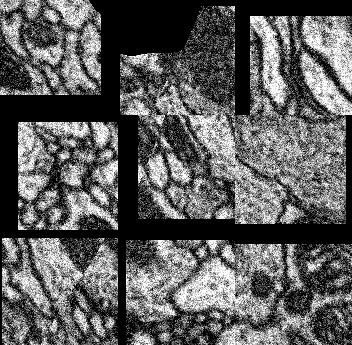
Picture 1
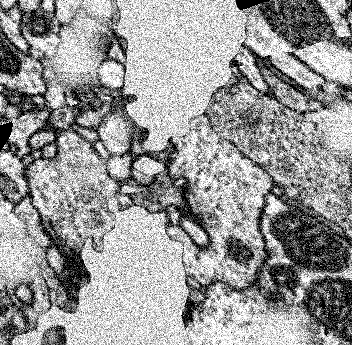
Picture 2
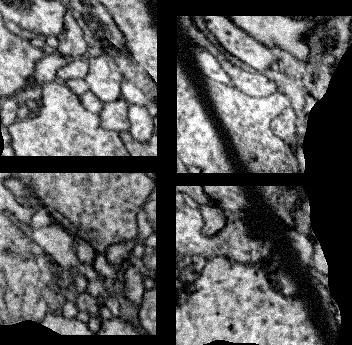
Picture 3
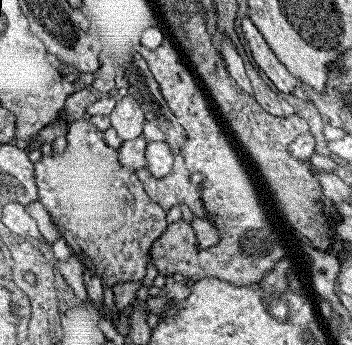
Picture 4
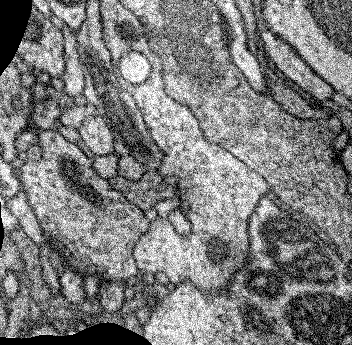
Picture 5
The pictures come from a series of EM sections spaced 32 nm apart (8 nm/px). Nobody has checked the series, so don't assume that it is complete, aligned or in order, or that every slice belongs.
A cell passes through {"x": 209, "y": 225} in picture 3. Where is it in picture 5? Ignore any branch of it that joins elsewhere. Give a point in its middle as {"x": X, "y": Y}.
{"x": 181, "y": 224}

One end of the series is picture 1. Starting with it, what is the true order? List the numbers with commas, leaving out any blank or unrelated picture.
1, 5, 2, 4, 3

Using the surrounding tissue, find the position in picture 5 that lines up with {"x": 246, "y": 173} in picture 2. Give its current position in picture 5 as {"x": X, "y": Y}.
{"x": 239, "y": 173}

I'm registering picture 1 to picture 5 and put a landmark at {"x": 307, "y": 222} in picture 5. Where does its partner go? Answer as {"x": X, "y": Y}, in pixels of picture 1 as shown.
{"x": 326, "y": 215}

